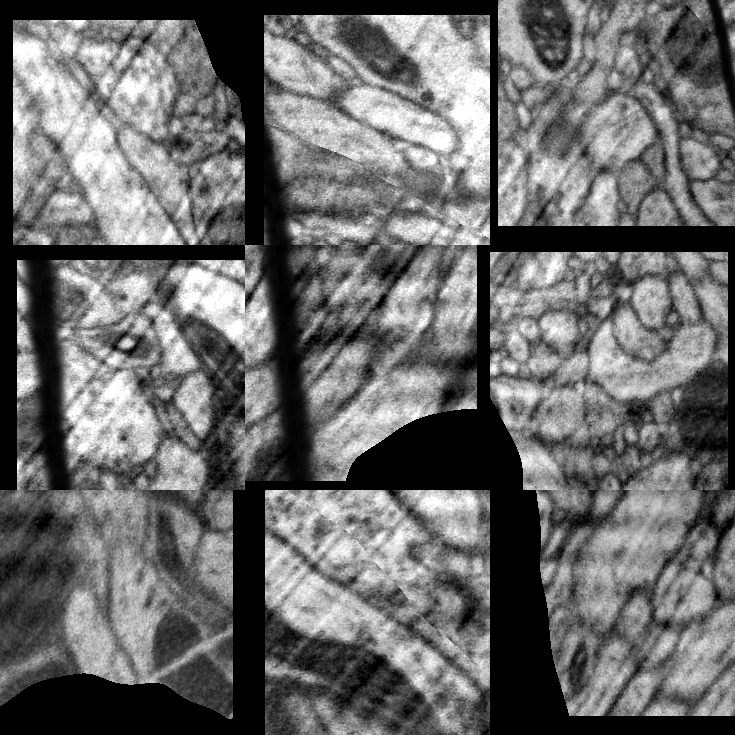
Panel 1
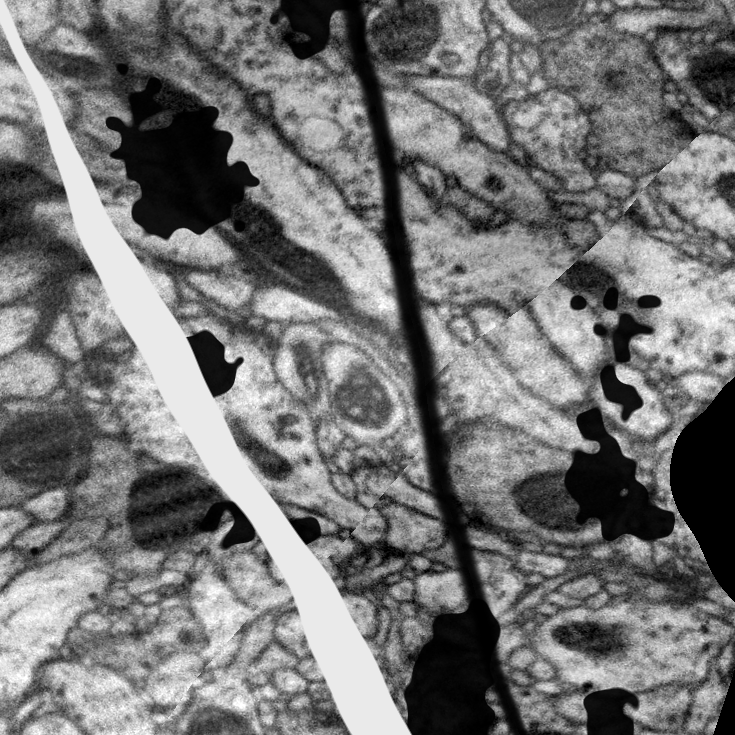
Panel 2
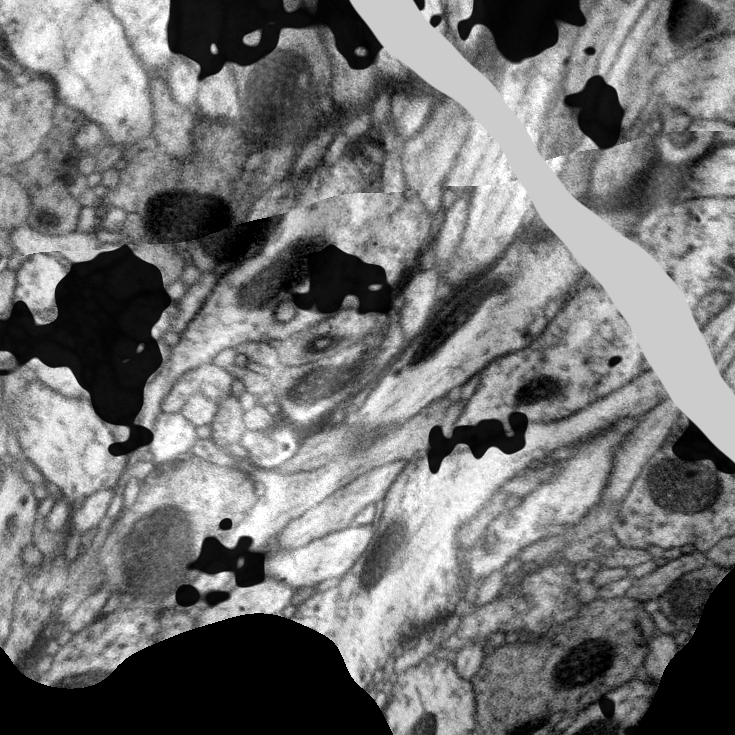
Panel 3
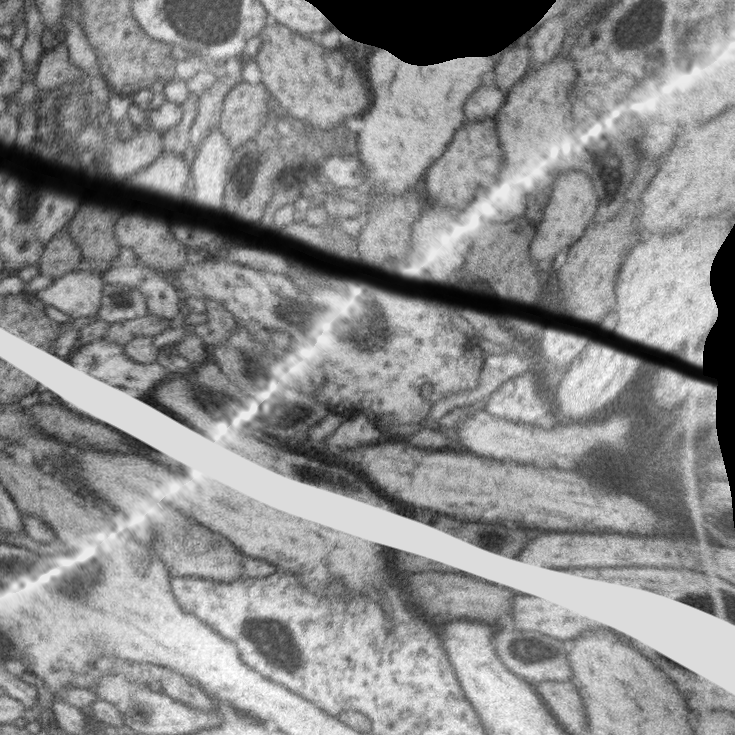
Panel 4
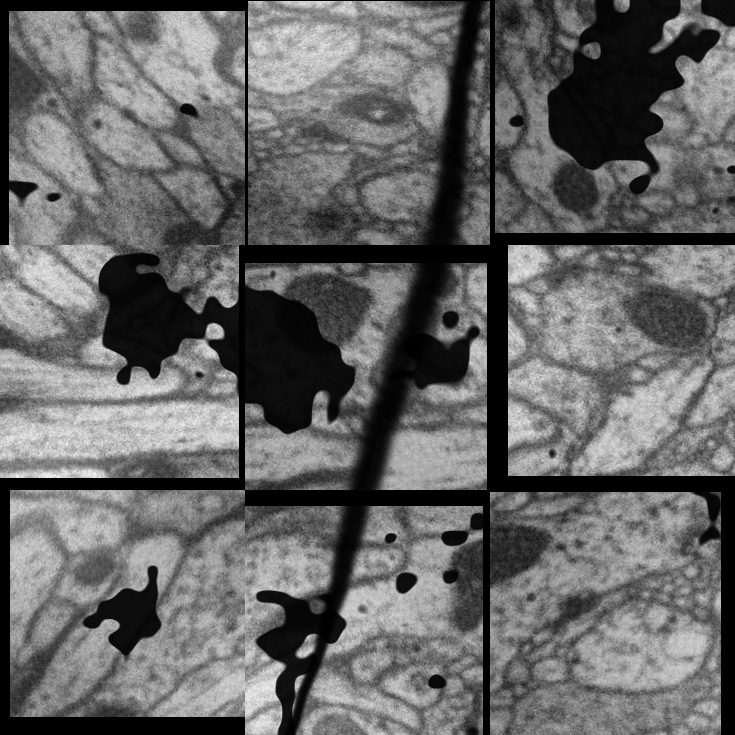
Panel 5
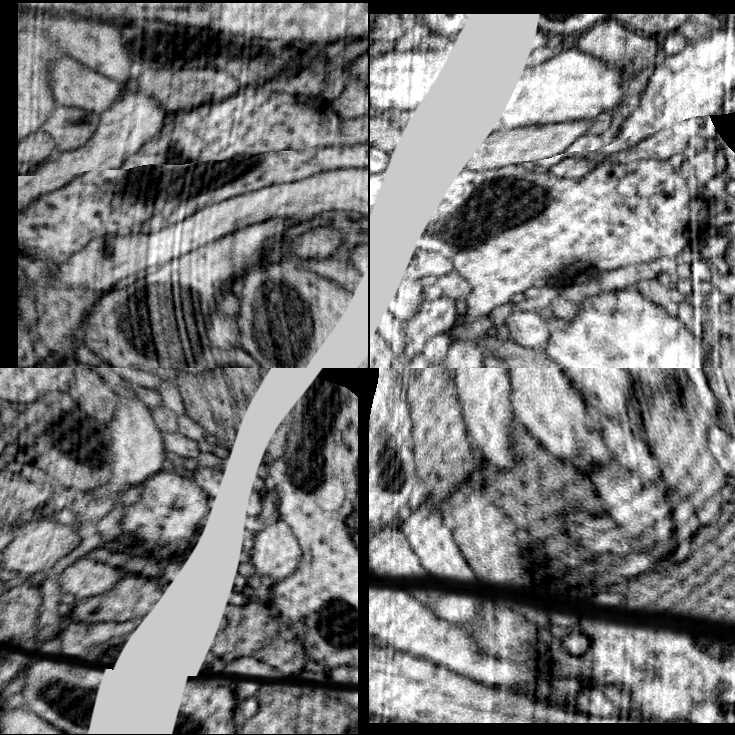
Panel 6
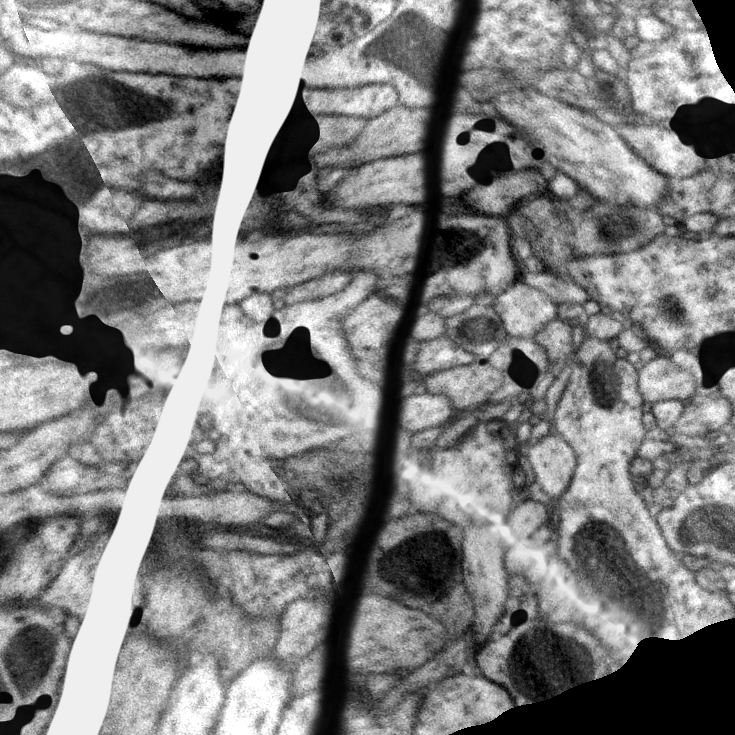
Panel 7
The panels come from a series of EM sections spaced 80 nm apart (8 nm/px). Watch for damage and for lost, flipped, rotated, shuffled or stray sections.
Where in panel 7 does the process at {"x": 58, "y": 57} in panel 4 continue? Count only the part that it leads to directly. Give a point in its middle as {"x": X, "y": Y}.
{"x": 723, "y": 518}

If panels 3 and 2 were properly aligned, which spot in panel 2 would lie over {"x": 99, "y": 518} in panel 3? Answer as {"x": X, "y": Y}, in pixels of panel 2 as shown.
{"x": 542, "y": 557}

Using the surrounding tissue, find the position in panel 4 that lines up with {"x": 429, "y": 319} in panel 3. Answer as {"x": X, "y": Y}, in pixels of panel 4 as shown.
{"x": 334, "y": 459}

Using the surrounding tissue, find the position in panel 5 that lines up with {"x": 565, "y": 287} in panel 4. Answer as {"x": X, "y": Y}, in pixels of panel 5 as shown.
{"x": 81, "y": 240}

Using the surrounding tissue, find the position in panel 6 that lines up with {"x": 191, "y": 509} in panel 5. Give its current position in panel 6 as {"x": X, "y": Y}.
{"x": 170, "y": 89}

